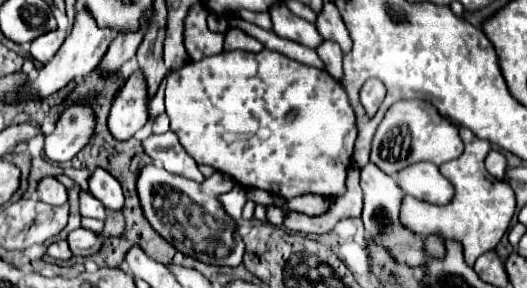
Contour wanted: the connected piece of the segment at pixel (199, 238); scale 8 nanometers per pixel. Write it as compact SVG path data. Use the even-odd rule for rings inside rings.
M147 164L145 170L137 174L137 196L141 198L141 210L145 210L153 230L185 256L193 256L205 264L217 266L239 266L245 252L245 244L237 234L235 220L223 210L219 202L219 196L231 188L233 178L221 172L215 172L203 184L181 178L177 174L169 174L165 168L155 164ZM195 220L201 220L201 224Z

